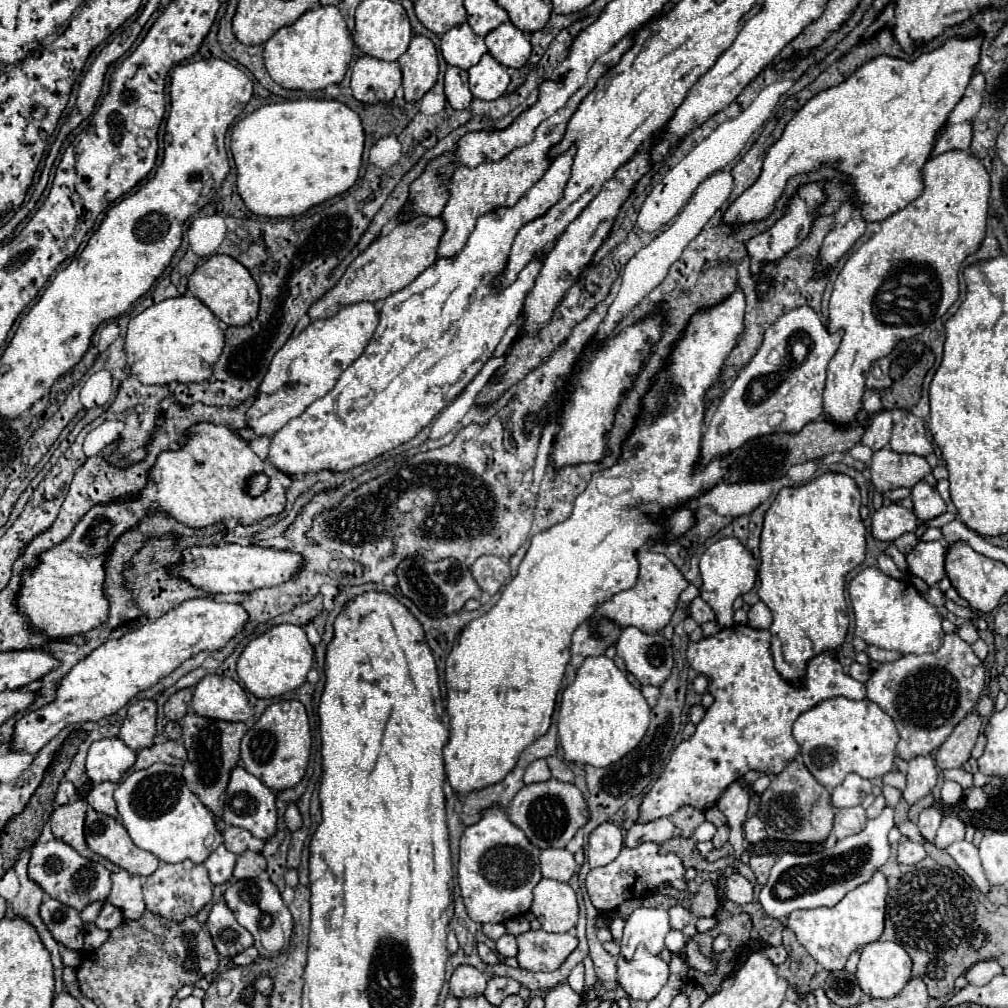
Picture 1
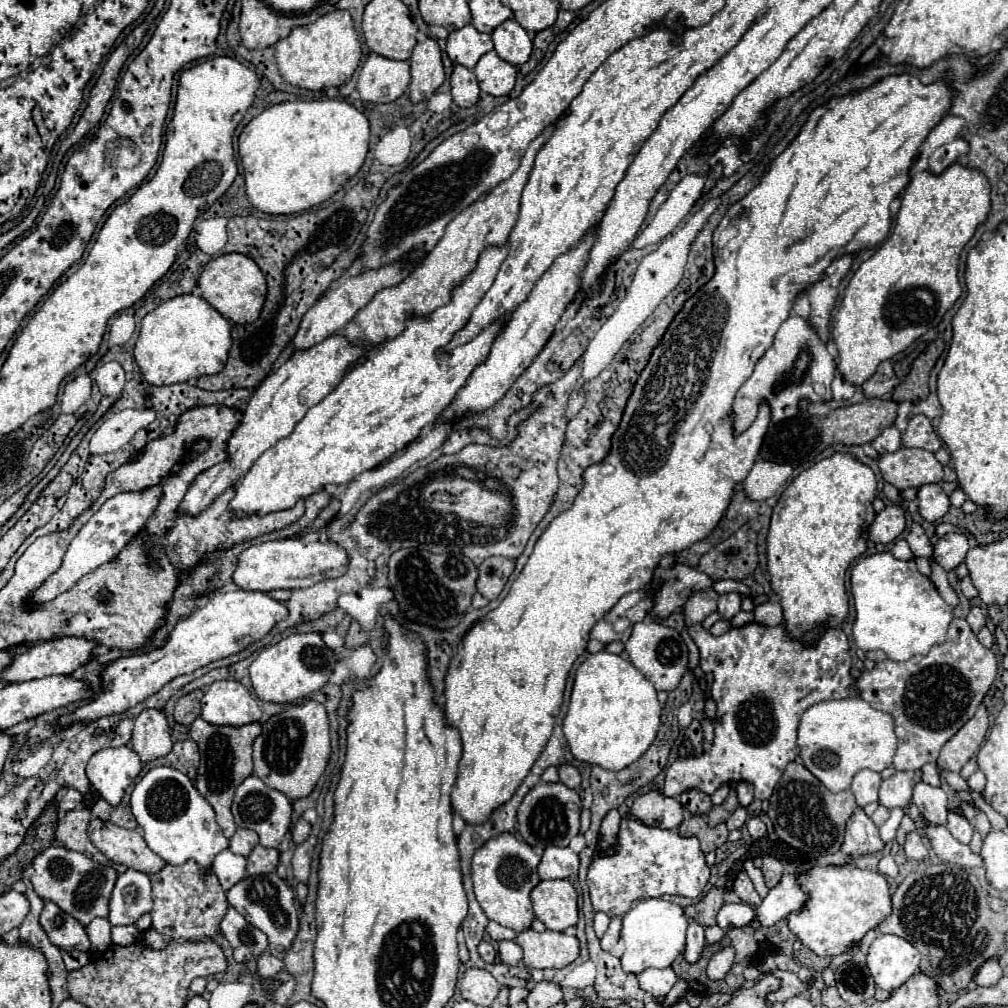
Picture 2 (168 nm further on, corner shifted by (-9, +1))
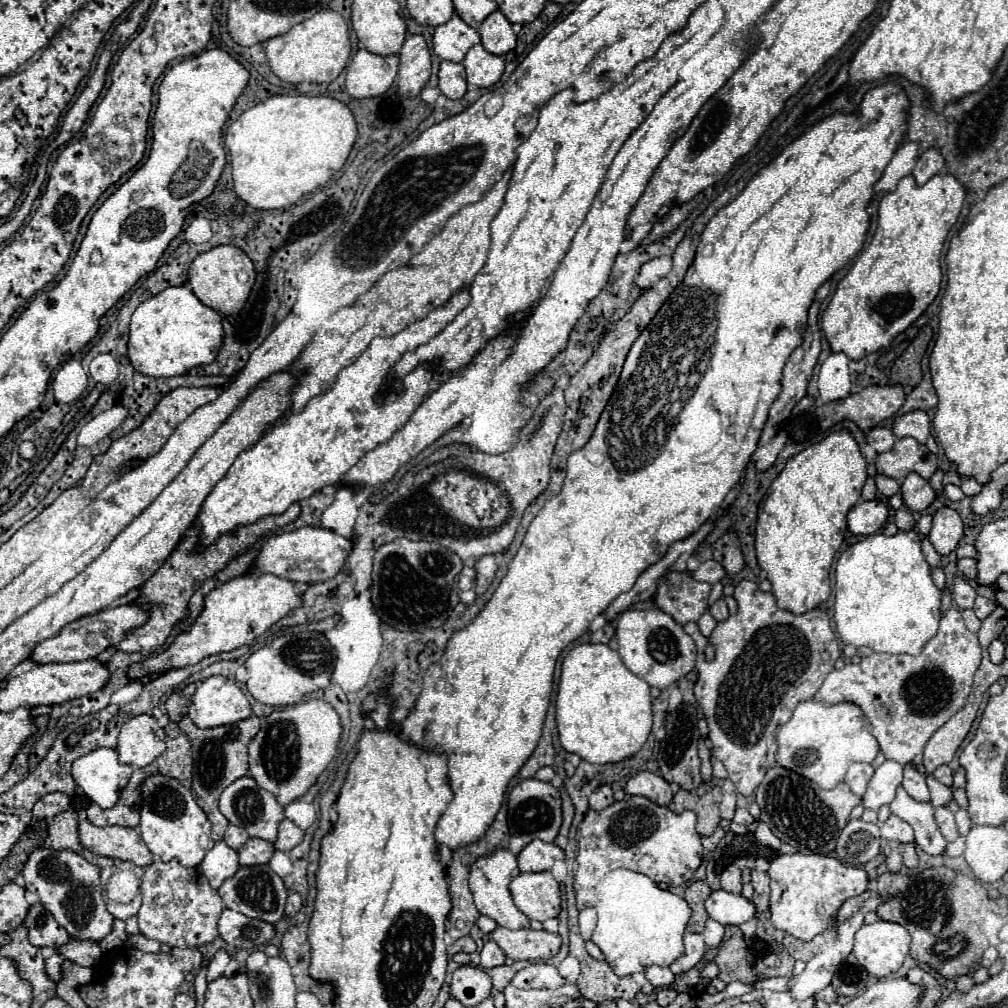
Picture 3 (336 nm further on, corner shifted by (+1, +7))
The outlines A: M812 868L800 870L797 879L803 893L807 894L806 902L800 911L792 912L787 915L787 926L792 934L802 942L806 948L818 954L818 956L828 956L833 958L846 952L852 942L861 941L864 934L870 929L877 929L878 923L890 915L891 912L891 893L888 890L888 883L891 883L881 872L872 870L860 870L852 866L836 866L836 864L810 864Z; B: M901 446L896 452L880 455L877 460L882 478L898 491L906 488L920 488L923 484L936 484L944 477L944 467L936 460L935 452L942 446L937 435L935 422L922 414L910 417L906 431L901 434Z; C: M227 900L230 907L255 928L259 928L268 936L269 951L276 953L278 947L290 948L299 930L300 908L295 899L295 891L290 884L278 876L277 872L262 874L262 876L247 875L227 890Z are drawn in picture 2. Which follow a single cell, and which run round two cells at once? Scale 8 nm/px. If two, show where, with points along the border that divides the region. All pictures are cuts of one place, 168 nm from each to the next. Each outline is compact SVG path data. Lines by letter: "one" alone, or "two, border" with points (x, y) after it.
A: one
B: two, border (903, 446), (922, 447), (933, 453)
C: one

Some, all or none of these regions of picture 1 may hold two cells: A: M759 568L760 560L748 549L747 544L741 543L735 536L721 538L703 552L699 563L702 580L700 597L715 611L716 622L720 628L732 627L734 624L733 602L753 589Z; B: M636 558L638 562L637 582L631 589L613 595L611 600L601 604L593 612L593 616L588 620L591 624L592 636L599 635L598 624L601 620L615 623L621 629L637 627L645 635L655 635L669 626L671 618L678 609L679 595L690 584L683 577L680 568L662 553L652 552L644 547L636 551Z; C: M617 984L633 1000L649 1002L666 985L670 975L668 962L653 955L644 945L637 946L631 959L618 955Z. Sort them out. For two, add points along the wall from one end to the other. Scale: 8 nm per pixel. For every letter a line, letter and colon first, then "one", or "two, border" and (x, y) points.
A: one
B: one
C: one

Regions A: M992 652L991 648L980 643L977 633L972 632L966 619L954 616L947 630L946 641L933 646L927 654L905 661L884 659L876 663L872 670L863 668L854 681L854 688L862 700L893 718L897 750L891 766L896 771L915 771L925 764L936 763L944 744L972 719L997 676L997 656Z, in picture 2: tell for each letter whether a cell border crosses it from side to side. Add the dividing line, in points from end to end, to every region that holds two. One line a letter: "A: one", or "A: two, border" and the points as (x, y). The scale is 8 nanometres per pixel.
A: one

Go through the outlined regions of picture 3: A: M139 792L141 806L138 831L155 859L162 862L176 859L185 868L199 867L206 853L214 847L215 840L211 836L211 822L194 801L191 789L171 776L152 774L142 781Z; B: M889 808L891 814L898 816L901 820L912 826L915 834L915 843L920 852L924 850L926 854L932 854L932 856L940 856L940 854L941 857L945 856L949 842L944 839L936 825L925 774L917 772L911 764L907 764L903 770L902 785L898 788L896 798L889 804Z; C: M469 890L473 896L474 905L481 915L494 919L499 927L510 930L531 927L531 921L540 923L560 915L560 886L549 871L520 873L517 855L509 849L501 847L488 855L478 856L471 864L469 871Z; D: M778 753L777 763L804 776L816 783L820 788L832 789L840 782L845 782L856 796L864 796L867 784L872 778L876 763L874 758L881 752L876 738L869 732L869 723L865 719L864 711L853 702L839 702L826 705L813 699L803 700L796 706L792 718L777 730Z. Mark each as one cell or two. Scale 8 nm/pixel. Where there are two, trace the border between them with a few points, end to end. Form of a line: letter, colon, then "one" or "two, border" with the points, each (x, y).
A: one
B: two, border (901, 787), (912, 798), (929, 803)
C: two, border (521, 873), (509, 883), (508, 887), (513, 903), (530, 921)
D: two, border (873, 764), (871, 762), (853, 762), (845, 771), (843, 780)

